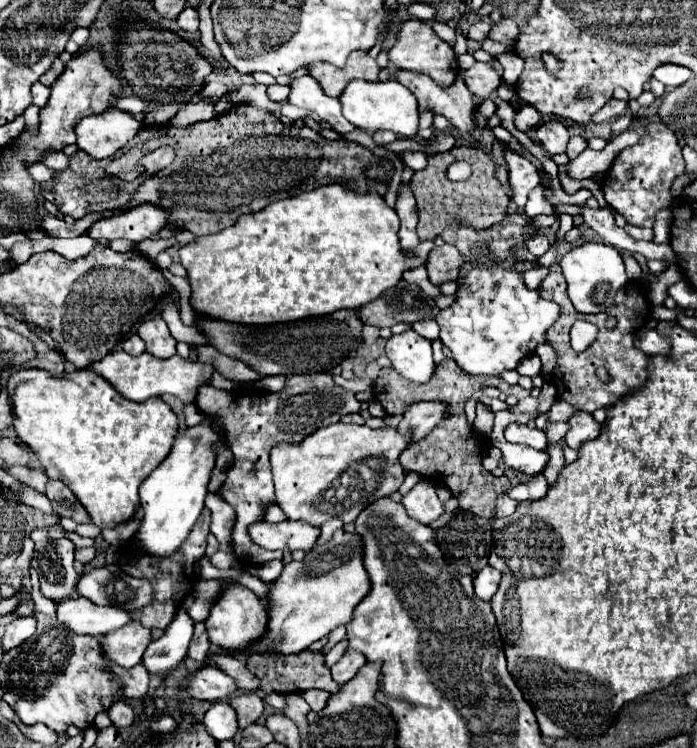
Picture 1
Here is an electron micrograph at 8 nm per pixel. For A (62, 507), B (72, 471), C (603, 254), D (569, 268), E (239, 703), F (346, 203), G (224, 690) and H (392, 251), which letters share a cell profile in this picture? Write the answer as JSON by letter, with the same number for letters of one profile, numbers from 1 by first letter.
{"A":1,"B":2,"C":3,"D":3,"E":4,"F":5,"G":6,"H":5}

